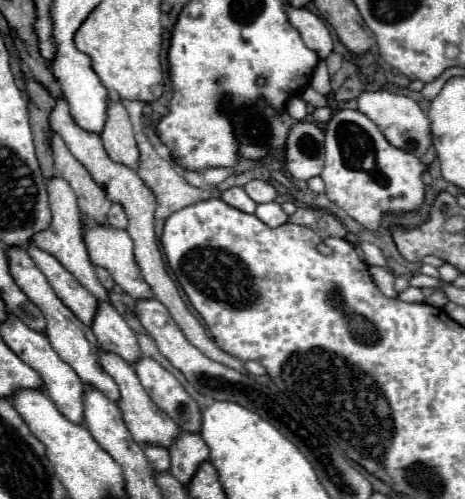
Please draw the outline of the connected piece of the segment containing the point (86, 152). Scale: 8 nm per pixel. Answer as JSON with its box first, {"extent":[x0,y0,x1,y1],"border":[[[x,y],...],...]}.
{"extent":[50,100,246,372],"border":[[[58,100],[58,102],[56,102],[56,108],[52,110],[52,116],[50,116],[50,126],[52,126],[52,130],[54,130],[56,134],[62,136],[62,140],[64,140],[66,146],[68,146],[68,150],[86,166],[86,170],[92,174],[92,178],[106,190],[108,198],[110,198],[112,202],[120,202],[120,204],[124,206],[124,210],[126,210],[126,214],[128,214],[128,220],[130,220],[126,230],[128,230],[130,238],[134,240],[134,256],[136,256],[136,262],[138,262],[138,266],[140,266],[140,270],[142,270],[142,276],[144,276],[144,280],[150,284],[150,288],[152,288],[152,292],[154,292],[154,298],[156,298],[158,302],[162,302],[162,304],[168,308],[170,316],[176,320],[176,324],[180,326],[180,330],[184,332],[184,336],[186,336],[202,354],[206,354],[208,358],[212,358],[212,360],[216,360],[216,362],[220,362],[220,364],[224,364],[224,366],[230,366],[230,368],[234,368],[234,370],[238,370],[238,372],[246,372],[242,360],[238,360],[236,356],[226,354],[226,352],[224,352],[222,348],[218,348],[216,342],[206,334],[206,330],[204,330],[204,326],[198,322],[198,318],[186,308],[186,304],[184,304],[184,300],[182,300],[182,296],[180,296],[180,292],[178,292],[174,280],[168,276],[166,266],[164,266],[164,260],[162,260],[162,254],[160,254],[158,244],[156,244],[156,234],[154,234],[156,196],[152,196],[152,190],[138,178],[138,174],[136,174],[134,170],[130,170],[130,168],[126,168],[126,166],[122,166],[122,164],[116,164],[116,162],[112,162],[112,160],[108,158],[108,154],[104,152],[104,146],[102,146],[102,142],[100,142],[100,136],[90,134],[90,132],[84,132],[82,128],[76,126],[76,122],[74,122],[72,116],[70,116],[70,110],[68,110],[66,100]]]}

